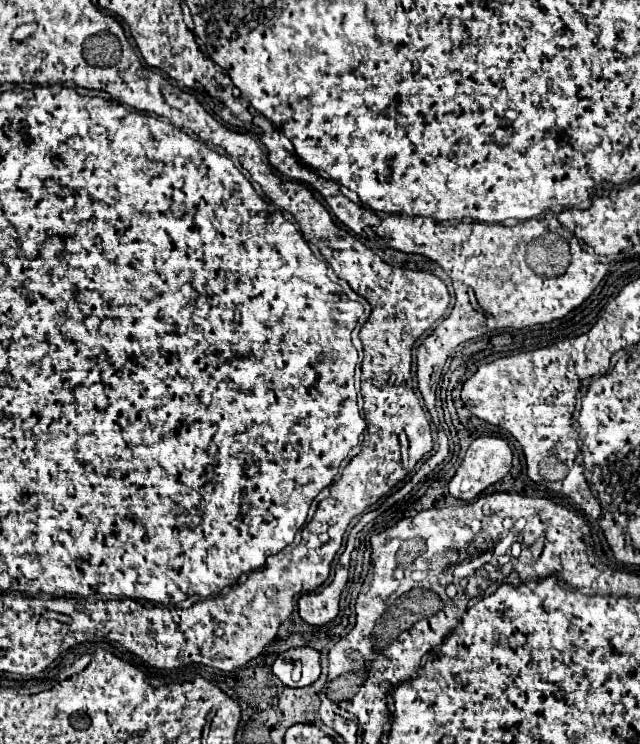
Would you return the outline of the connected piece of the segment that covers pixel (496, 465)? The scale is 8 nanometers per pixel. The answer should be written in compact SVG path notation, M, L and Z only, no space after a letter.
M480 436L470 444L470 448L464 456L464 462L460 464L460 468L448 482L448 492L454 498L472 500L482 490L486 490L488 486L502 480L510 472L510 468L512 468L512 450L510 450L508 442L502 438L496 438L496 436Z

